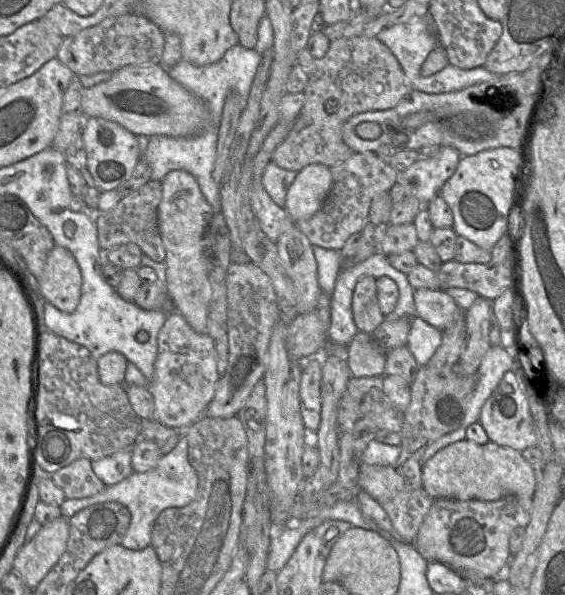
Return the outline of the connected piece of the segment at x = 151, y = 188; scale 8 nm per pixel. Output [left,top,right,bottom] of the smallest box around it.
[96,180,166,262]

